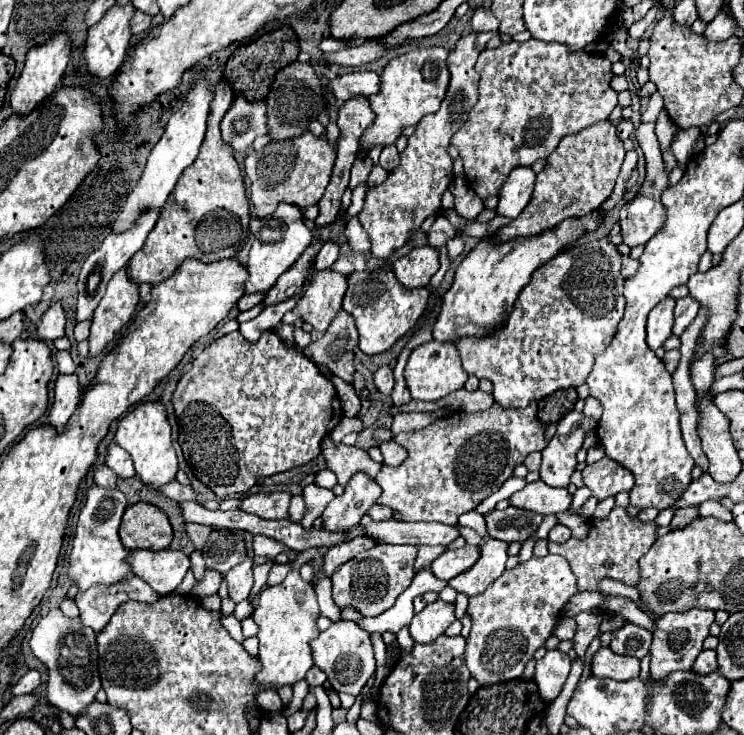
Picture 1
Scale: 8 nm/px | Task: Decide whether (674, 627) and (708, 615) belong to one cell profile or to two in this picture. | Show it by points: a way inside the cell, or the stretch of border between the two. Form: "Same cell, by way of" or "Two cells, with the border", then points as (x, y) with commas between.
Same cell, by way of (694, 621)

